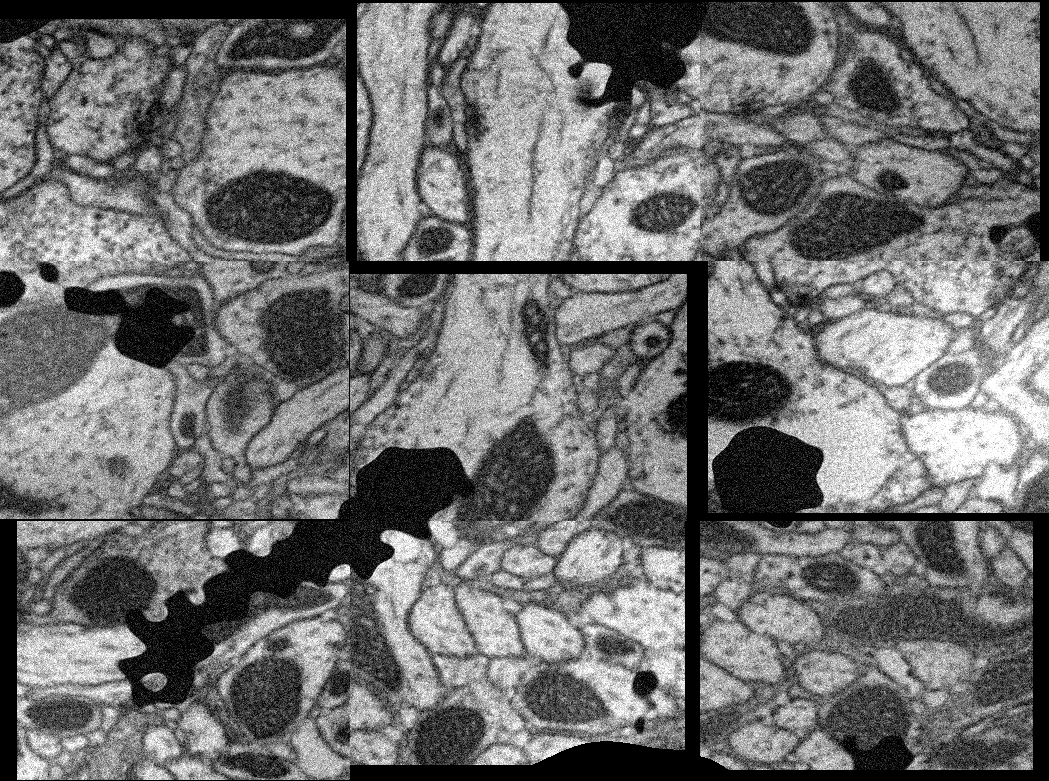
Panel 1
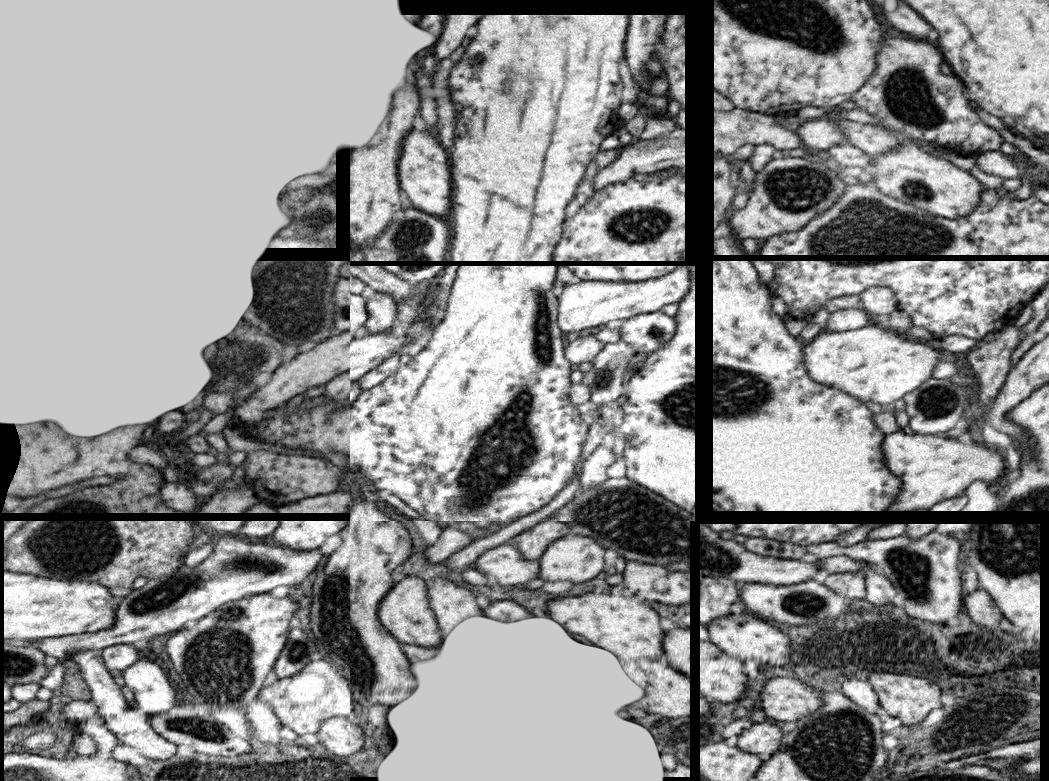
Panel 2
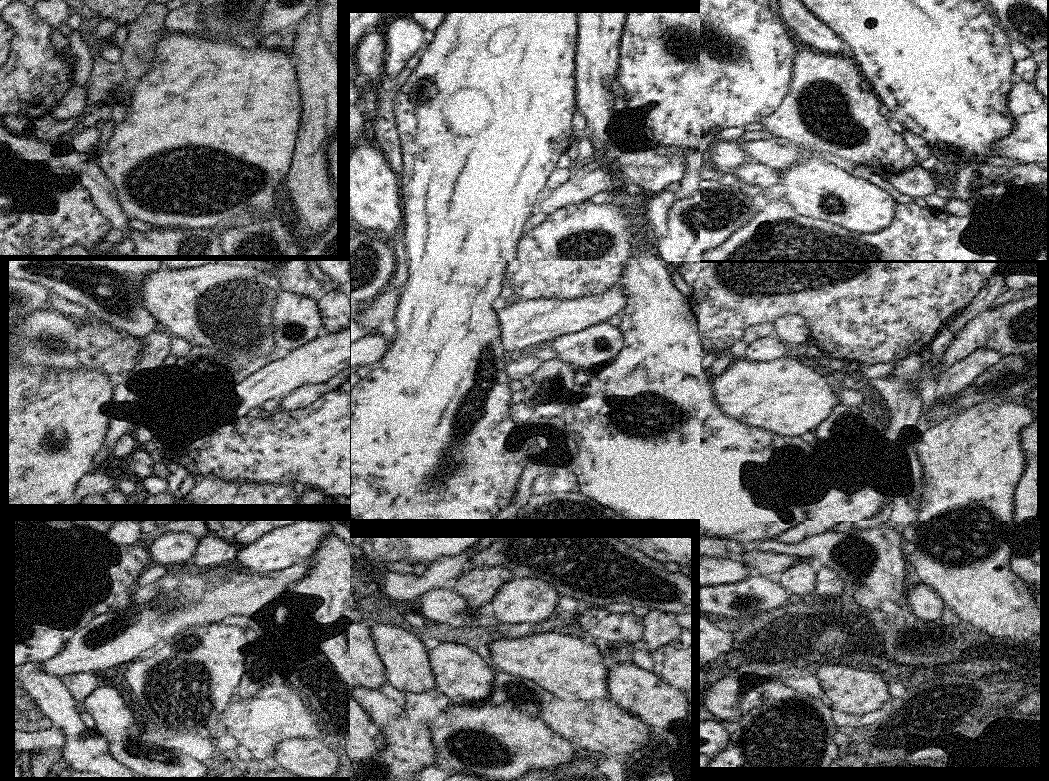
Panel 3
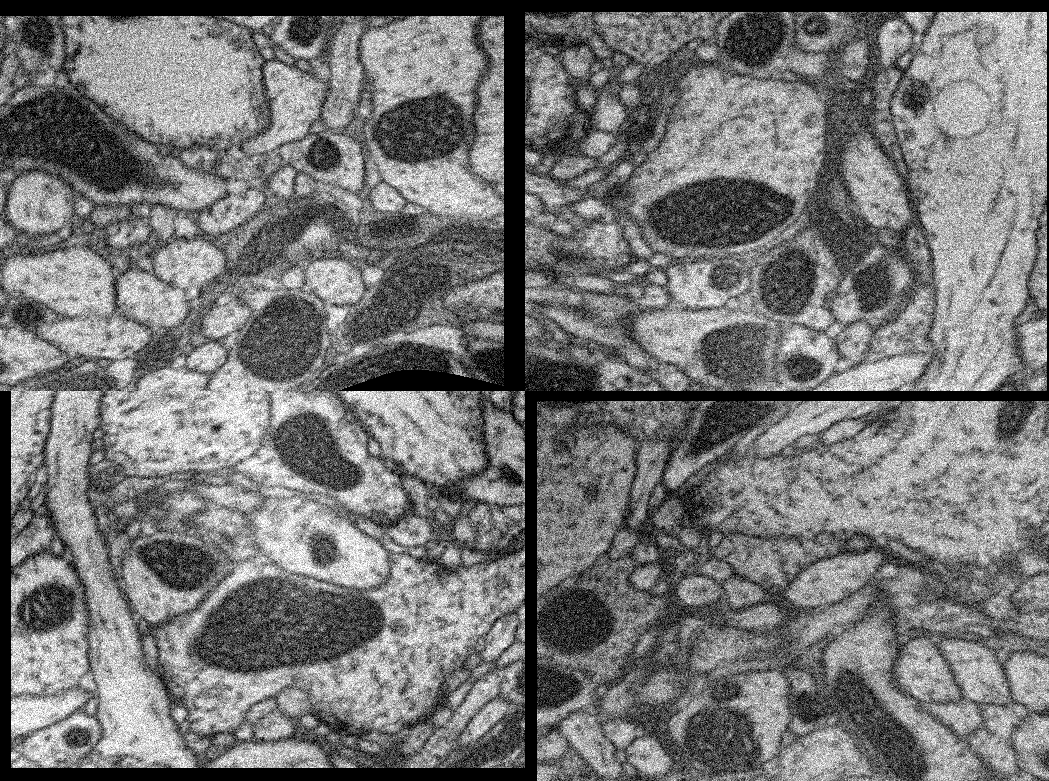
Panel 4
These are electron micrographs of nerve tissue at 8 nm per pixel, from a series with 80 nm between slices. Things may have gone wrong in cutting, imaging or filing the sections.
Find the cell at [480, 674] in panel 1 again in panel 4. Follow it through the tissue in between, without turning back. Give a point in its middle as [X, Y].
[962, 718]

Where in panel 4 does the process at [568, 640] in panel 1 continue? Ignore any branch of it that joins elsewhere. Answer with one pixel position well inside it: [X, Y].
[1042, 687]

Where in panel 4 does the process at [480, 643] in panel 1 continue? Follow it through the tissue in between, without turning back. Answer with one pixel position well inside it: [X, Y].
[980, 679]

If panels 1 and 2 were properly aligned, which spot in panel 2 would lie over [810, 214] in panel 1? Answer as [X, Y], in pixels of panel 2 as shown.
[838, 222]

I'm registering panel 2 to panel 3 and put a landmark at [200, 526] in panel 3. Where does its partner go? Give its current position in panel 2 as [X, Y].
[242, 491]

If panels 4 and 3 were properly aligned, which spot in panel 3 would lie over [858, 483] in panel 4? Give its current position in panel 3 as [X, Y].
[324, 443]

